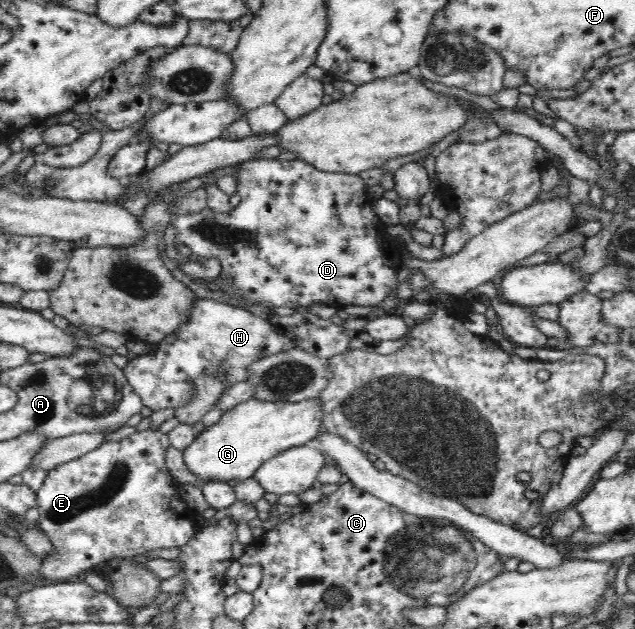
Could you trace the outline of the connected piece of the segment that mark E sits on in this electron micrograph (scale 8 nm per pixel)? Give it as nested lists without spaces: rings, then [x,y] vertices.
[[[151,428],[142,432],[136,431],[128,437],[119,441],[104,441],[98,448],[91,450],[76,458],[69,460],[64,464],[59,464],[47,471],[44,479],[44,484],[38,489],[37,506],[39,507],[38,525],[43,530],[43,533],[50,539],[52,545],[52,552],[43,560],[42,568],[40,568],[40,576],[30,578],[28,582],[35,582],[36,584],[47,584],[52,582],[64,582],[65,578],[70,576],[76,577],[76,574],[81,574],[83,570],[92,569],[95,565],[101,562],[107,562],[110,558],[129,558],[138,556],[138,554],[146,554],[159,548],[176,548],[188,544],[188,541],[196,534],[199,528],[198,520],[196,519],[197,512],[190,509],[188,504],[182,500],[178,488],[180,482],[176,477],[171,475],[171,472],[166,467],[164,461],[166,450],[170,447],[168,435],[159,430],[153,431]]]

